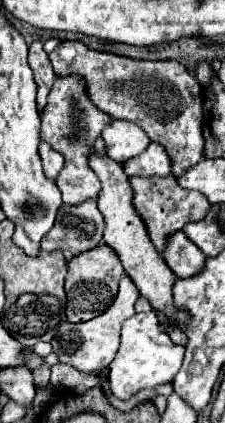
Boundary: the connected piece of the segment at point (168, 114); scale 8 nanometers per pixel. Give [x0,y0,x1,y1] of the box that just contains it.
[50,42,204,176]

